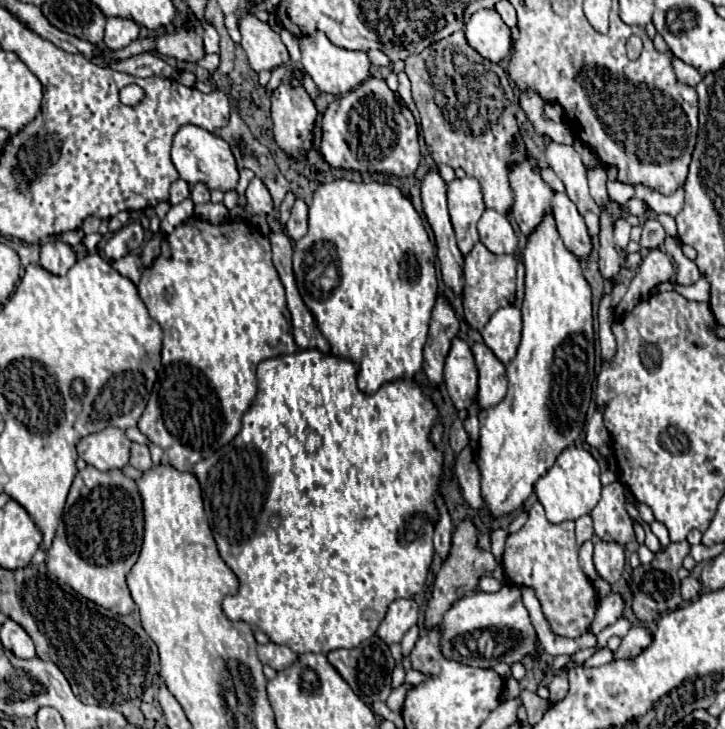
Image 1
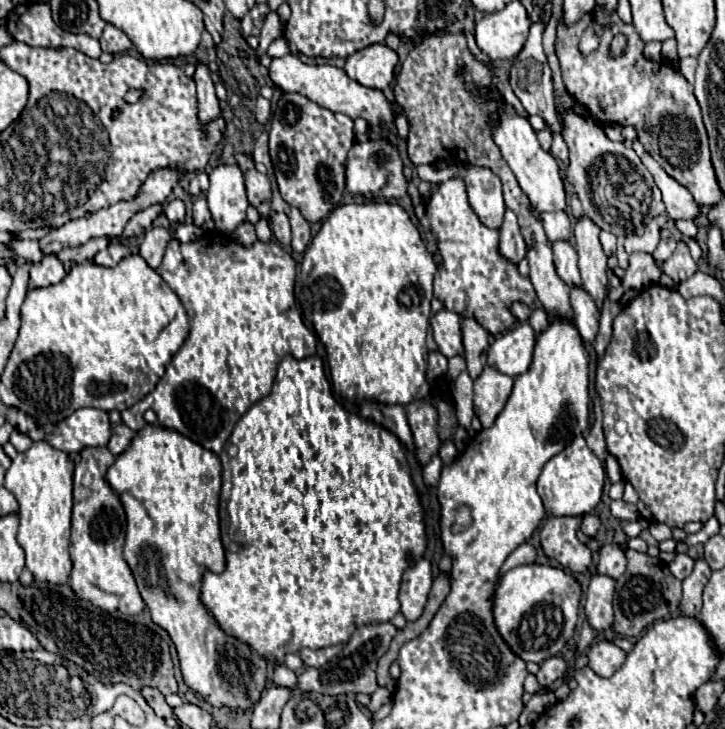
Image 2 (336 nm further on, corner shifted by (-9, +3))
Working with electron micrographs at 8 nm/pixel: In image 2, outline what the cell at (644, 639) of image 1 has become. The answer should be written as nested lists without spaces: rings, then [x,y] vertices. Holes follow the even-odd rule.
[[[597,642],[589,648],[587,652],[589,656],[589,666],[599,674],[599,676],[605,676],[609,678],[611,674],[615,674],[621,664],[625,662],[627,658],[627,652],[621,650],[619,646],[611,644],[611,642]]]

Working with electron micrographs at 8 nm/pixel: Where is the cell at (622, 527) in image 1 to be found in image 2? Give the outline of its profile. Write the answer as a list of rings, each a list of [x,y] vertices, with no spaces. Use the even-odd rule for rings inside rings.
[[[607,542],[605,546],[601,546],[599,550],[599,574],[607,574],[611,578],[619,578],[625,572],[625,552],[619,544],[615,542]]]

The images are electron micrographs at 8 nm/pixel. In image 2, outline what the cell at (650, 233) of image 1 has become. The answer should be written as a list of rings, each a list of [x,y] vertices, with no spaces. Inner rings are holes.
[[[631,254],[629,258],[629,268],[625,272],[625,276],[621,278],[621,286],[619,288],[611,288],[609,290],[609,300],[619,300],[623,296],[625,290],[645,290],[653,284],[659,284],[661,280],[661,268],[655,264],[651,254]]]

